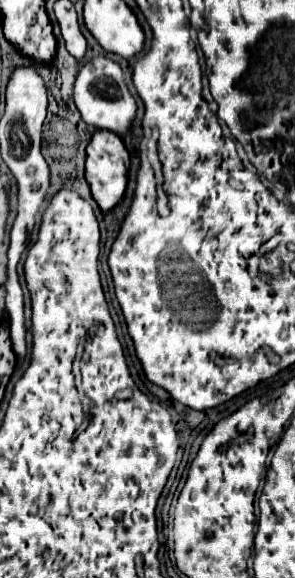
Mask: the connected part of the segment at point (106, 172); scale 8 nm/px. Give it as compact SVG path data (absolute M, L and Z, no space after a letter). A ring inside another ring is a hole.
M96 130L86 148L86 180L92 188L92 198L96 200L102 212L112 210L122 200L128 182L128 166L130 166L130 154L124 148L120 136L108 130Z

